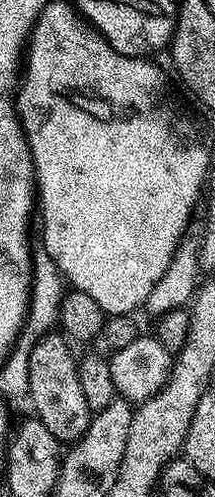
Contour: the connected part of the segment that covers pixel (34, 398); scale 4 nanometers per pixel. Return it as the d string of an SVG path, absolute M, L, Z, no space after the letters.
M63 332L47 333L30 351L30 383L28 397L36 408L35 416L50 430L50 435L61 443L74 443L90 427L94 410L86 403L86 394L76 374L77 354L72 354L73 346Z

